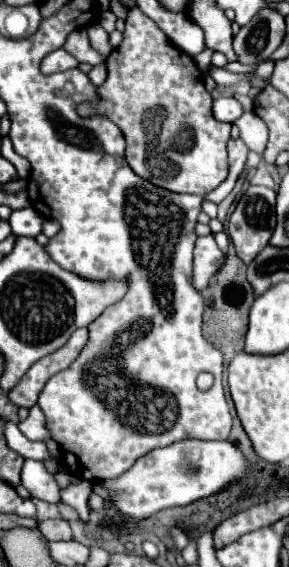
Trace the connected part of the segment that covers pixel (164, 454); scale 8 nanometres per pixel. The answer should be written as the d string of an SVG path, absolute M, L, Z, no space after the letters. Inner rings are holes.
M180 440L176 444L156 448L136 460L132 470L120 474L118 478L102 480L100 486L108 490L108 502L126 516L146 518L158 510L172 506L186 506L208 494L216 494L228 486L228 482L244 478L248 472L246 458L242 452L226 440L206 442L206 440Z

